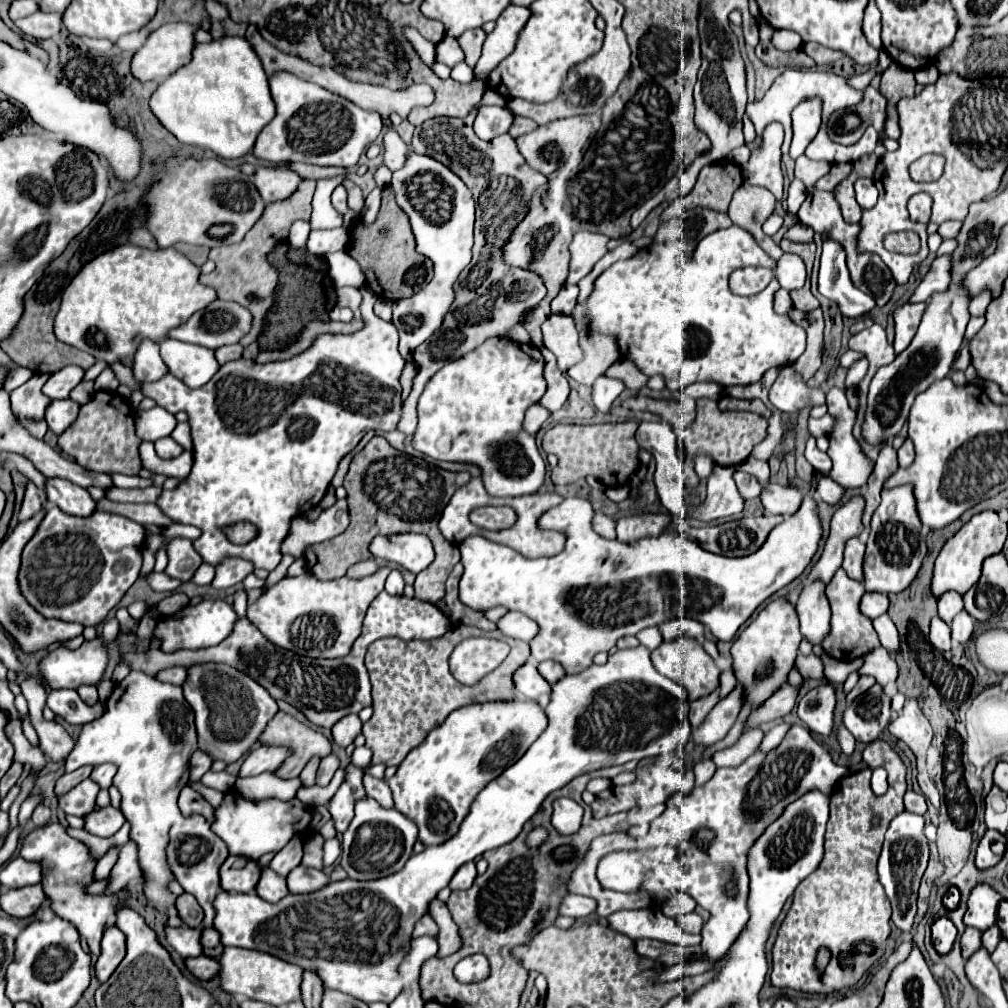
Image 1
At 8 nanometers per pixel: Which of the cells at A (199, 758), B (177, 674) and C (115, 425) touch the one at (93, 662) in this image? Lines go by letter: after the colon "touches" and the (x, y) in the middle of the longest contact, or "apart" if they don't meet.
A: apart
B: apart
C: apart

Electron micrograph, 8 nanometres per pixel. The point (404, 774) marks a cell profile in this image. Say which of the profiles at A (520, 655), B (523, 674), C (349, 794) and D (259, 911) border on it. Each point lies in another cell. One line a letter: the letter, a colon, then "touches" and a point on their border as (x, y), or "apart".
A: touches (446, 717)
B: touches (527, 699)
C: apart
D: touches (494, 779)

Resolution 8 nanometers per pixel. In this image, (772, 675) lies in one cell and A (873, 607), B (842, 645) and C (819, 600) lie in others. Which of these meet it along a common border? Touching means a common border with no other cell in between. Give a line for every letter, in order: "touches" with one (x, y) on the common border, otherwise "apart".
A: apart
B: apart
C: touches (798, 620)

